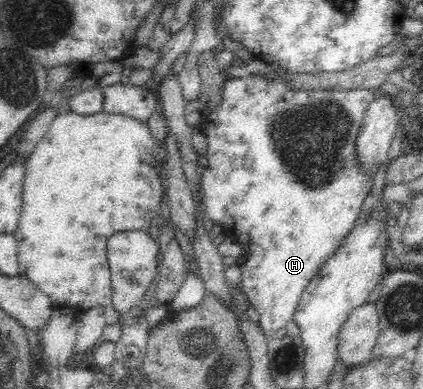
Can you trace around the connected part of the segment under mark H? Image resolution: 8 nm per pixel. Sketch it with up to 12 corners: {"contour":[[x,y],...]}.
{"contour":[[226,79],[198,209],[268,341],[355,227],[370,95]]}

